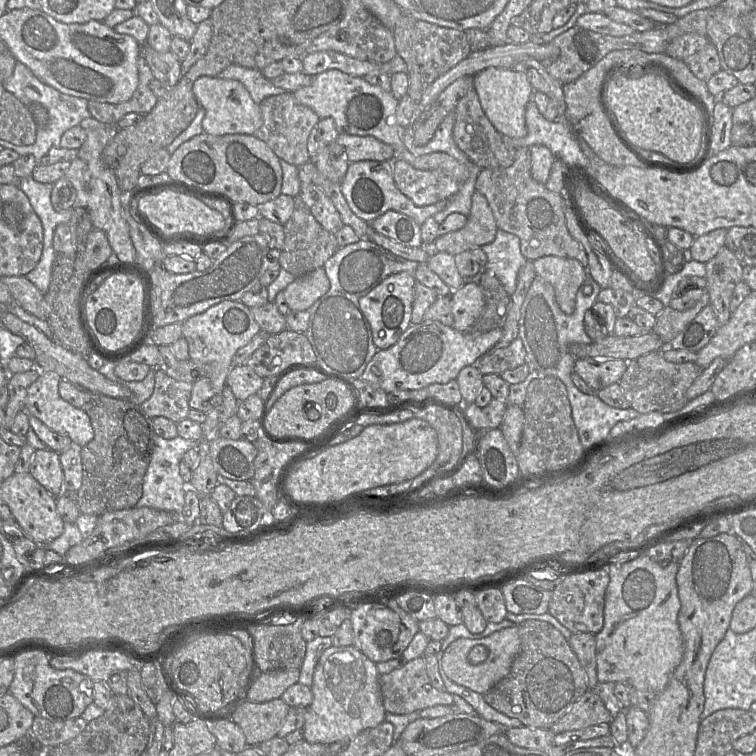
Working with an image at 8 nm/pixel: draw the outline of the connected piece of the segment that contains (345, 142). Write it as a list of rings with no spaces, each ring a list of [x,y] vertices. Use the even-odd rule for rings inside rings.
[[[340,133],[336,141],[345,149],[350,163],[363,160],[393,161],[396,158],[393,147],[374,136]]]

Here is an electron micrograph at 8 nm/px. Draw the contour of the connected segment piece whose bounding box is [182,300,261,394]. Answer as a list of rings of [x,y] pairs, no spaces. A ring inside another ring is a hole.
[[[236,300],[222,301],[182,322],[182,336],[188,343],[189,357],[196,364],[203,364],[206,376],[218,394],[222,394],[228,373],[234,367],[234,355],[260,331],[251,309]]]

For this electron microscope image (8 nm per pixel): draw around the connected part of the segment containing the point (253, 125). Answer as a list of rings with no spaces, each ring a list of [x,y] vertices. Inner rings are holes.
[[[201,76],[193,83],[193,93],[204,110],[203,132],[221,136],[225,134],[254,133],[262,126],[260,106],[251,97],[247,88],[239,81],[213,76]]]

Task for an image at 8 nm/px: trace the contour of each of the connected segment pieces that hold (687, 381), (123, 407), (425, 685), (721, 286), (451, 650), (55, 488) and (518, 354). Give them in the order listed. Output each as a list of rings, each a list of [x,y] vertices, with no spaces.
[[[650,352],[627,361],[627,368],[619,385],[631,408],[639,414],[677,412],[688,402],[686,392],[701,371],[694,362],[672,363],[665,360],[661,352]]]
[[[87,392],[89,401],[81,409],[90,418],[94,437],[81,448],[83,478],[74,499],[81,513],[95,516],[133,508],[142,497],[143,479],[154,450],[152,419],[130,400]]]
[[[424,656],[380,675],[379,685],[383,705],[388,713],[409,714],[436,705],[453,705],[452,694],[432,686]]]
[[[726,246],[705,263],[709,305],[716,314],[719,326],[730,317],[730,301],[736,284],[743,281],[744,267]]]
[[[518,625],[480,639],[458,638],[445,650],[440,666],[454,683],[484,695],[510,673],[520,644]]]
[[[36,449],[29,473],[53,496],[64,492],[64,477],[59,453]]]
[[[520,338],[515,339],[504,348],[490,349],[484,354],[477,368],[482,375],[500,375],[506,370],[512,370],[526,363],[526,351]]]

